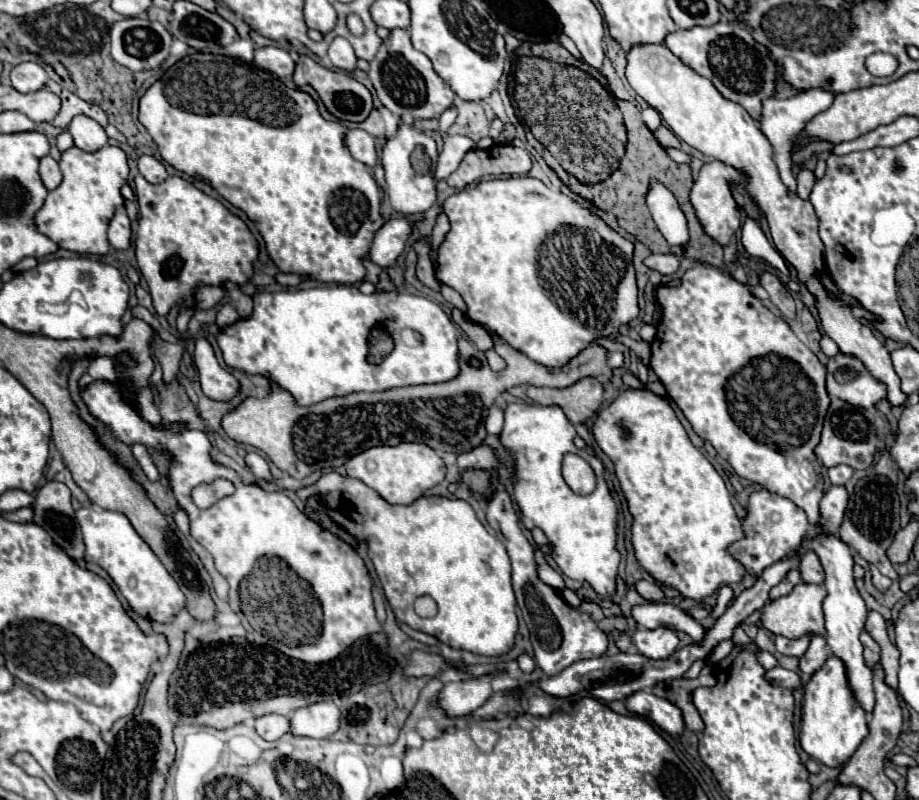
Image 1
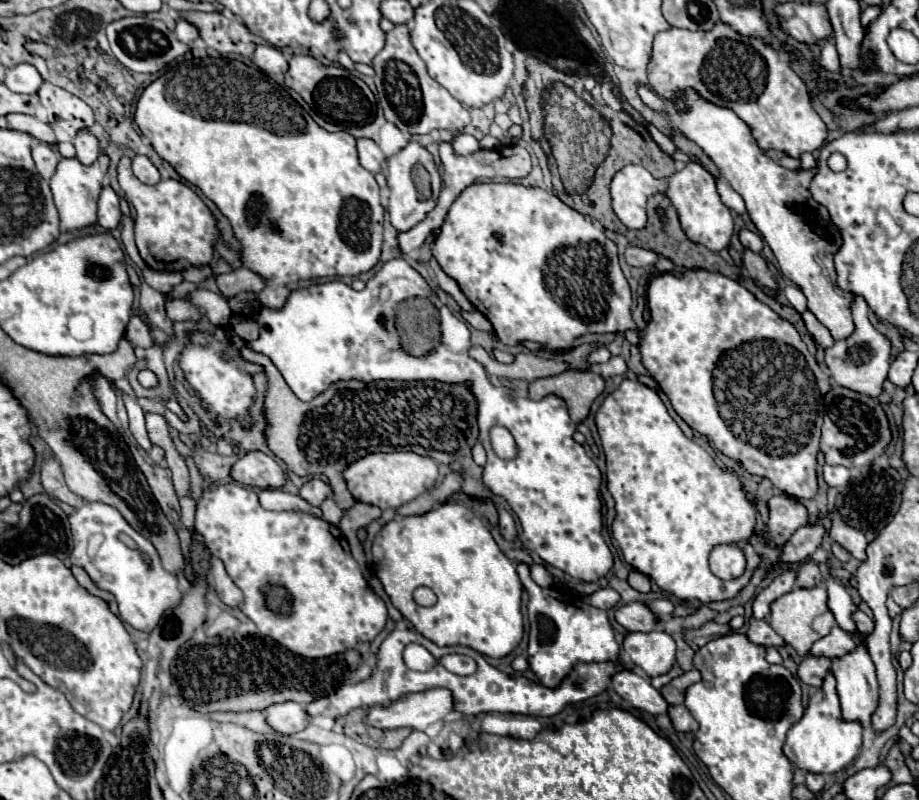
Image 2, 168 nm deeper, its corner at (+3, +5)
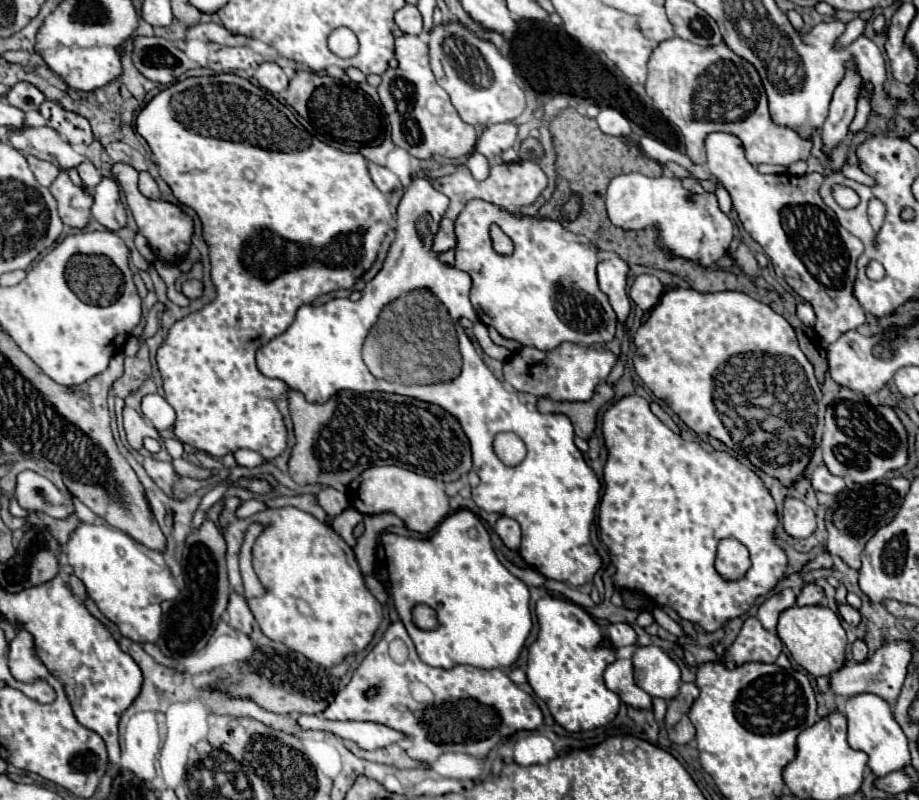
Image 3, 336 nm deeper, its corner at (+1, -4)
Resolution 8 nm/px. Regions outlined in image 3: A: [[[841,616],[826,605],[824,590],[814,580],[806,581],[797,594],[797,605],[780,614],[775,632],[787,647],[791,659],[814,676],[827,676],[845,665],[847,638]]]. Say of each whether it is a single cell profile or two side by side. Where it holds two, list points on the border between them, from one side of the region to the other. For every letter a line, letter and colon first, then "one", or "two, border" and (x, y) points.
A: two, border (825, 604), (811, 604), (797, 605)

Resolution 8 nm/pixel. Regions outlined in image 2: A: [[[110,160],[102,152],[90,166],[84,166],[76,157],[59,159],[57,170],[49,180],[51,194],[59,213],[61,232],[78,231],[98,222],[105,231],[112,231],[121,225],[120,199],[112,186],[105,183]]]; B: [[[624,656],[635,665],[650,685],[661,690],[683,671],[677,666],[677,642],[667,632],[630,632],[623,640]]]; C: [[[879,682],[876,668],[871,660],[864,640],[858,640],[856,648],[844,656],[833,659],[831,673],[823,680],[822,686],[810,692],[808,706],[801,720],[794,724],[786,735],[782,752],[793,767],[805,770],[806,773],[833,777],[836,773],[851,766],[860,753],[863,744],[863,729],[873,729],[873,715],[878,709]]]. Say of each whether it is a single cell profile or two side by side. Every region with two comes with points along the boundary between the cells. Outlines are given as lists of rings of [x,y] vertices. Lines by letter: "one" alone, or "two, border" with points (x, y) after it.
A: two, border (105, 183), (99, 191), (96, 203), (97, 221)
B: two, border (675, 663), (666, 673), (655, 675), (649, 679)
C: two, border (831, 672), (836, 682), (841, 716), (846, 721), (857, 721), (862, 729)

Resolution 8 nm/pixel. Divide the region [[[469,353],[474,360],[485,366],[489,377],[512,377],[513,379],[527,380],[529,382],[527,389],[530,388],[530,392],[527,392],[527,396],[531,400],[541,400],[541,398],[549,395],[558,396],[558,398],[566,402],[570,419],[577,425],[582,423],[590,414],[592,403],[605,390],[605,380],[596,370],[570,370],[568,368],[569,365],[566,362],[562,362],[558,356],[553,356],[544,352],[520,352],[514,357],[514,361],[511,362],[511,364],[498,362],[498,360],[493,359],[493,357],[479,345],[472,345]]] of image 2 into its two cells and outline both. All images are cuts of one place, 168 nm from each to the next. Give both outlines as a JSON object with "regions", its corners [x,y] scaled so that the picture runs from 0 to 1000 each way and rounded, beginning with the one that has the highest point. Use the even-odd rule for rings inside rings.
{"regions":[[[[523,433],[511,434],[511,445],[521,455],[528,458],[532,471],[557,471],[558,474],[573,475],[576,479],[585,473],[605,470],[618,463],[619,456],[612,453],[607,445],[592,440],[566,440],[559,446],[556,455],[545,454],[536,449]]],[[[618,461],[605,470],[580,475],[575,485],[573,495],[578,500],[589,500],[597,494],[614,500],[620,524],[629,531],[642,518],[644,504],[657,490],[658,475],[649,463]]]]}

